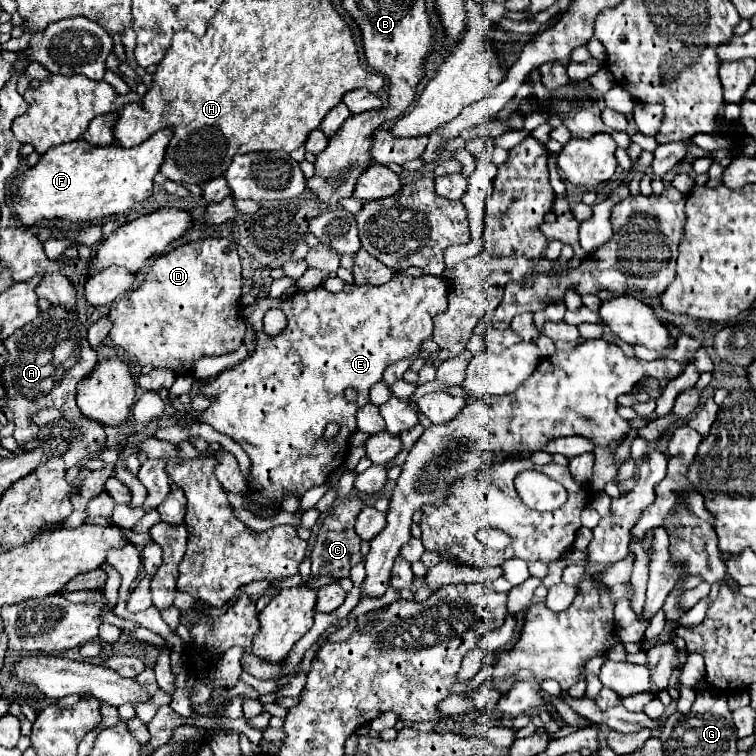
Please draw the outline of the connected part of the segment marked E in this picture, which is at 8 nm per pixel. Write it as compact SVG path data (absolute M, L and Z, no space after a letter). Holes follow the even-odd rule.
M396 274L390 282L380 286L356 286L348 284L342 292L332 294L324 286L316 286L310 292L296 290L286 300L276 298L258 298L254 304L242 310L242 316L252 322L256 330L256 348L234 368L222 370L214 376L206 394L216 394L216 400L202 412L202 420L214 426L218 432L236 440L244 452L252 460L250 480L252 486L260 490L258 502L262 506L270 502L282 502L286 492L298 492L300 496L312 486L324 484L324 480L338 466L344 464L344 456L350 448L350 436L358 430L356 426L356 410L368 404L370 388L382 380L382 372L408 356L420 352L424 340L432 338L432 318L446 310L448 302L448 286L440 276L400 276ZM280 308L286 314L286 328L278 336L268 336L262 328L262 318L266 310ZM354 386L358 398L354 404L344 400L344 390ZM328 422L336 422L340 426L340 434L332 442L320 440Z

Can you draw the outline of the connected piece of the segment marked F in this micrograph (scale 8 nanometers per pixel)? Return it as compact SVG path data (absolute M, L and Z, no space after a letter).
M164 128L134 148L120 144L88 146L84 138L56 146L48 150L36 166L18 176L18 198L12 204L14 214L24 226L34 226L52 218L92 222L116 212L126 212L152 194L152 182L160 172L170 138L172 128Z

